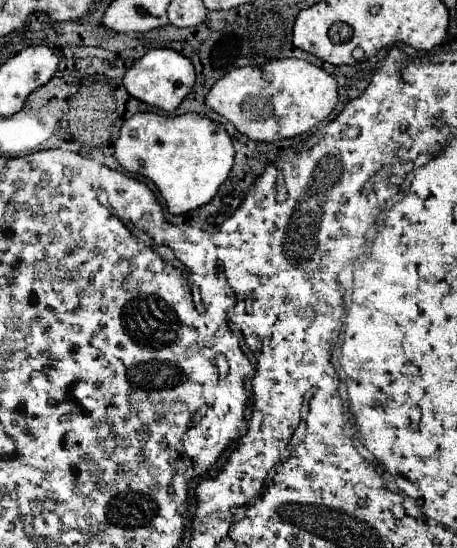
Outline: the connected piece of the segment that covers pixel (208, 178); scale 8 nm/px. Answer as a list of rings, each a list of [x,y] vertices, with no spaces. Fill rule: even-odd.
[[[138,112],[122,124],[120,136],[114,144],[116,160],[120,166],[132,174],[142,174],[152,180],[166,200],[168,212],[178,216],[192,212],[204,204],[208,204],[218,192],[220,184],[228,178],[230,168],[234,164],[234,146],[222,124],[216,124],[200,114],[182,114],[182,116],[162,116],[154,112]]]

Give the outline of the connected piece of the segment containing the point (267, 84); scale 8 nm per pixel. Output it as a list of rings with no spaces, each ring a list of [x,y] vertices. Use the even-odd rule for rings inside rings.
[[[298,58],[274,59],[262,66],[244,66],[230,70],[206,94],[206,106],[210,110],[224,116],[230,124],[234,124],[234,128],[240,134],[258,142],[276,142],[312,130],[334,110],[336,102],[338,102],[336,80],[322,68]]]

